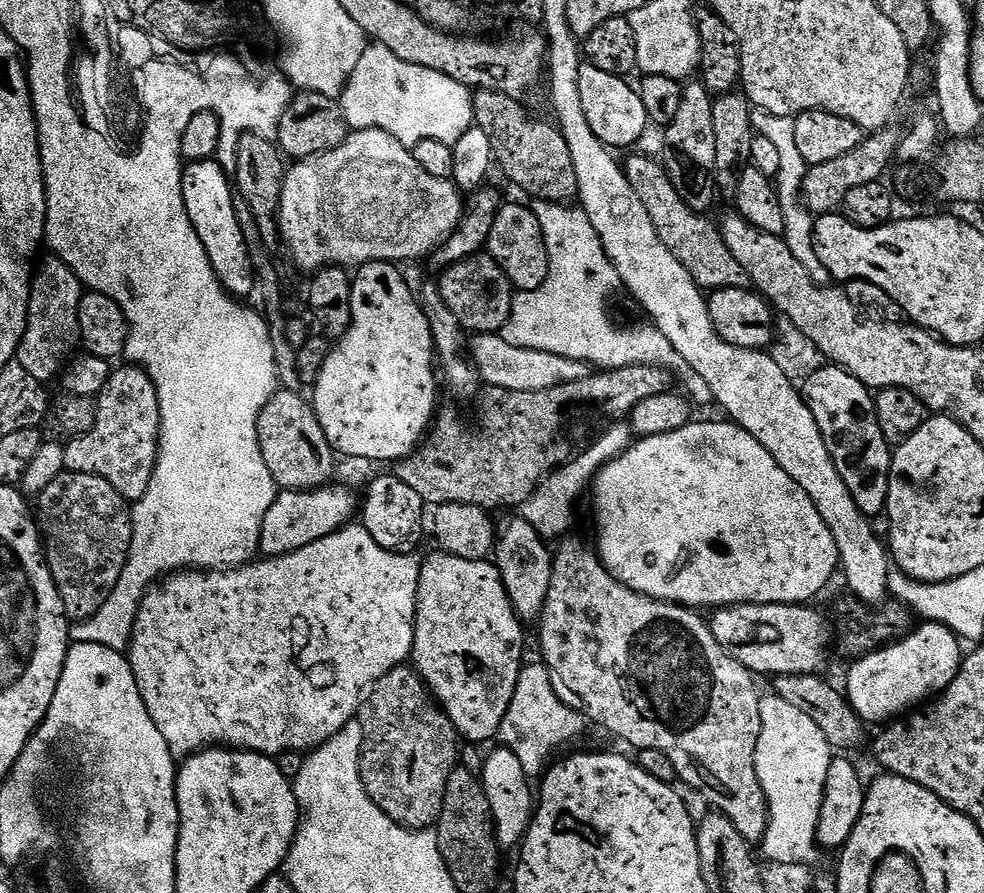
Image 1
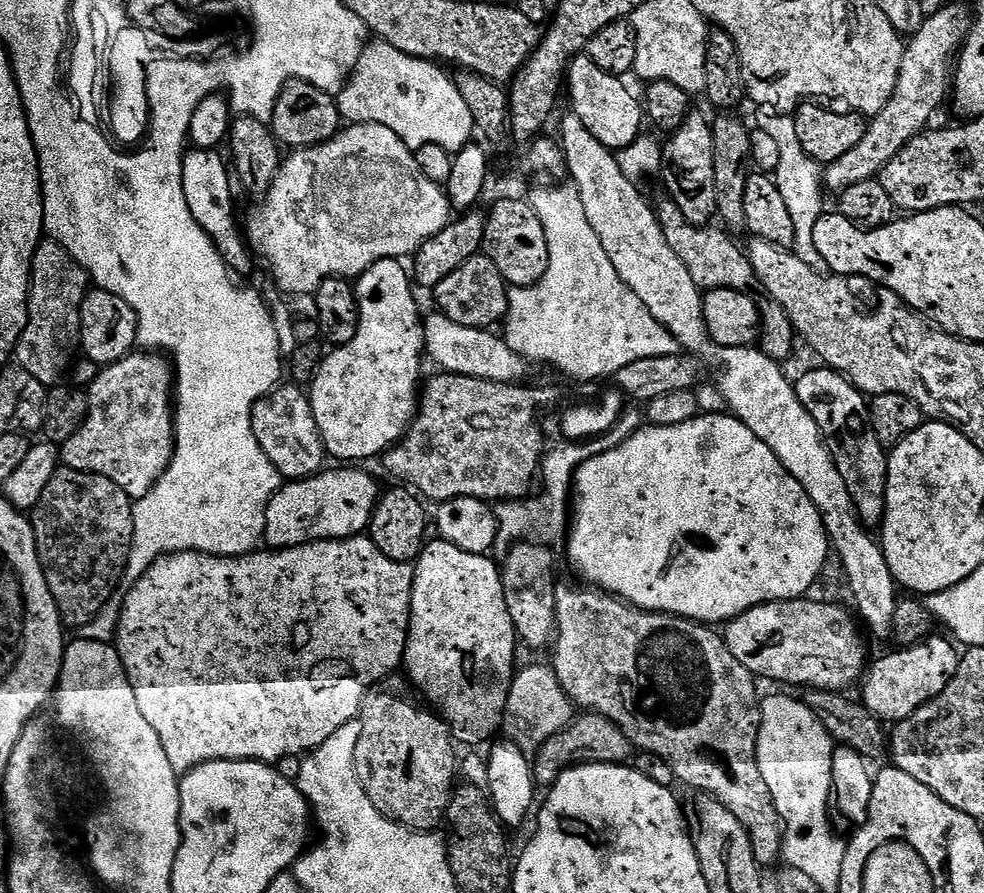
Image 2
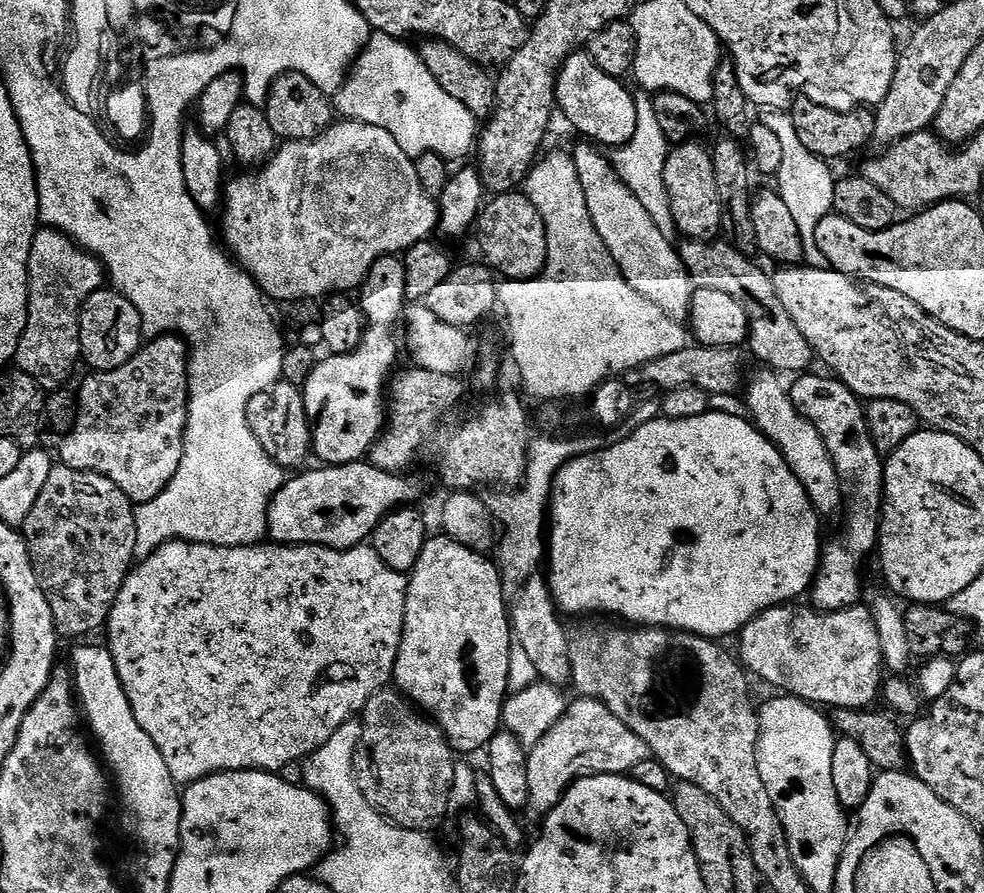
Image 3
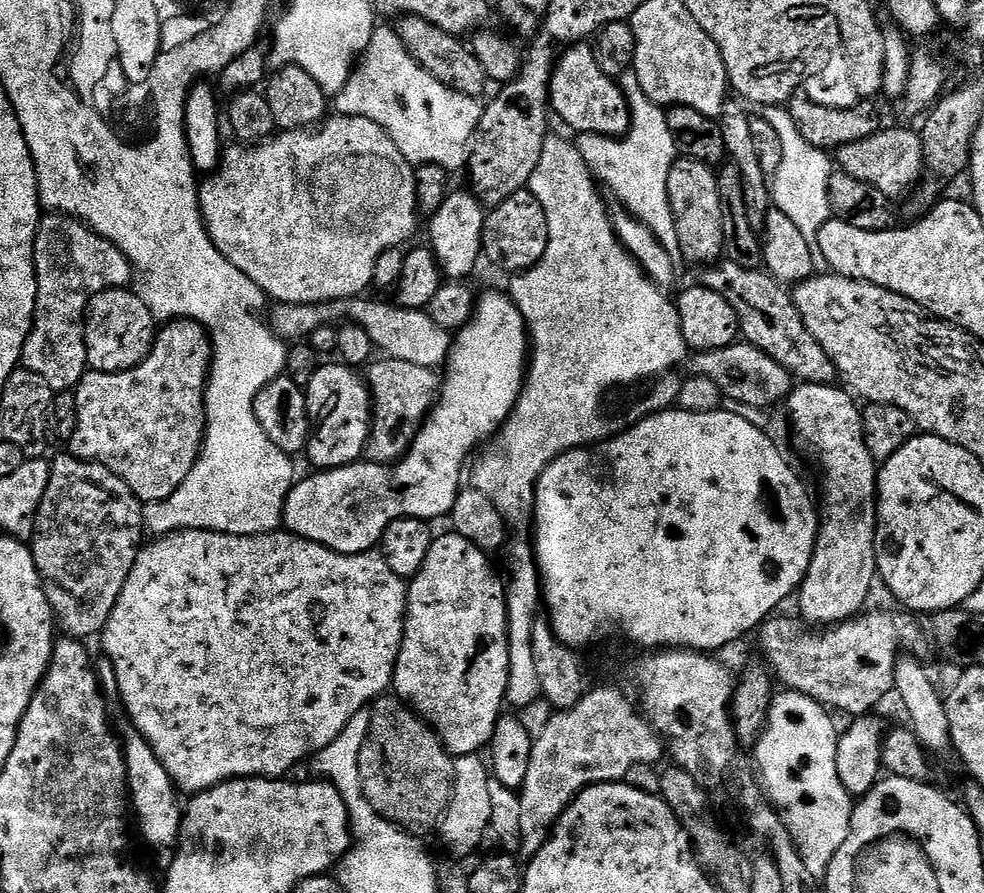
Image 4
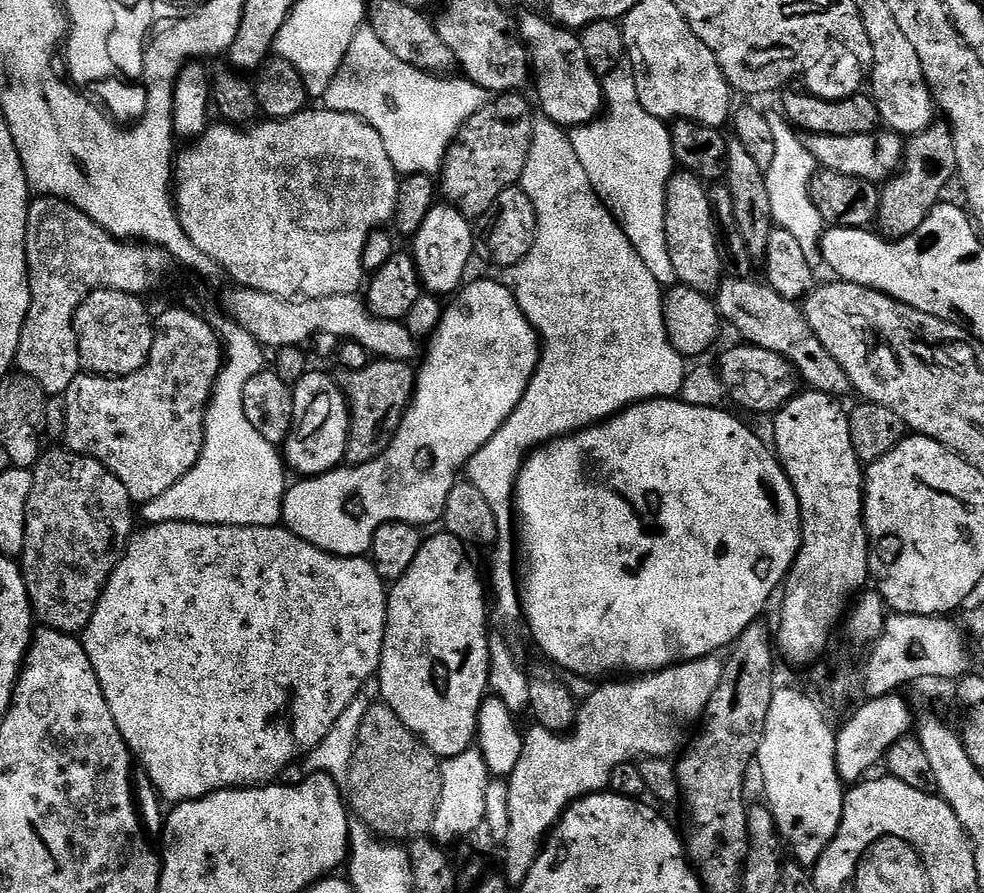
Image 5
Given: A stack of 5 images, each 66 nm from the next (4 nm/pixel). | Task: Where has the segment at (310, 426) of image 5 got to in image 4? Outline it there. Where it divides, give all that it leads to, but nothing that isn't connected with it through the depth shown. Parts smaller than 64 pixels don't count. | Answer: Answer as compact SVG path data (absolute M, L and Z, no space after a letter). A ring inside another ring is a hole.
M343 363L317 367L306 380L306 400L314 409L314 427L306 445L306 457L313 469L327 470L357 463L364 455L371 423L367 385ZM308 383L308 384L307 384ZM313 404L313 405L312 405ZM316 407L316 412L315 408Z

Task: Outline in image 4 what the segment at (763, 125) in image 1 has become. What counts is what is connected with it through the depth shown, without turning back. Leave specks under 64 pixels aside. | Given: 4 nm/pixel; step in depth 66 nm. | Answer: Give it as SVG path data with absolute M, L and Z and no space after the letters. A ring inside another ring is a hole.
M778 104L767 105L763 109L762 118L766 122L770 122L770 126L774 126L774 130L778 130L778 142L782 142L782 166L778 166L776 175L770 180L772 203L775 208L782 210L782 214L786 214L786 218L793 220L794 226L798 226L798 230L802 230L802 238L806 238L809 242L815 241L818 230L832 216L828 183L834 171L833 161L825 149L818 148L810 142L806 142L806 138L802 138L798 126L794 126L794 118L790 118L787 107Z

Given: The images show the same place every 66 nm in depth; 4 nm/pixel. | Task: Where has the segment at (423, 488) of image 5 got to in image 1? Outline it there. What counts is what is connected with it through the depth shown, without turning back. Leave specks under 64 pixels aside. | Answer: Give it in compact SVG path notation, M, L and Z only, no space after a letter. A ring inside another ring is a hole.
M314 488L310 492L284 490L277 495L276 501L266 510L260 535L260 552L265 557L285 556L310 542L318 542L326 534L334 534L340 528L353 523L358 512L358 496L348 488Z

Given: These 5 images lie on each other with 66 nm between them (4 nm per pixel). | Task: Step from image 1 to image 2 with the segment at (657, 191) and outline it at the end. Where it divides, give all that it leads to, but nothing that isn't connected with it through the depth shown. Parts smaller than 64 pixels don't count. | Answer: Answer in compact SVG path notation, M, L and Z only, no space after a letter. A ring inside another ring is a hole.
M661 198L660 201L655 201L654 207L658 222L662 226L662 234L666 234L666 242L670 242L670 250L674 250L674 254L678 254L678 258L682 258L682 266L686 266L686 270L690 270L690 278L694 278L694 282L700 289L729 288L755 299L760 311L758 347L770 359L784 362L784 359L792 352L794 329L786 310L782 310L782 306L778 306L776 299L762 290L758 274L748 261L747 251L741 245L739 248L732 241L735 239L723 227L697 226L686 222L686 218L682 218L682 210L678 210L678 206L673 200Z

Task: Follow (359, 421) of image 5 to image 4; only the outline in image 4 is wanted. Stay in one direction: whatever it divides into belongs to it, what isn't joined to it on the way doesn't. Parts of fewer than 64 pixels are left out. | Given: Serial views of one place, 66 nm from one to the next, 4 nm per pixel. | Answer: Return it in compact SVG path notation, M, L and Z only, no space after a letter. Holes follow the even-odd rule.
M376 358L367 365L366 385L370 397L371 423L363 459L374 464L390 464L400 459L408 449L422 420L420 404L431 405L440 384L431 368L414 366L414 362Z

